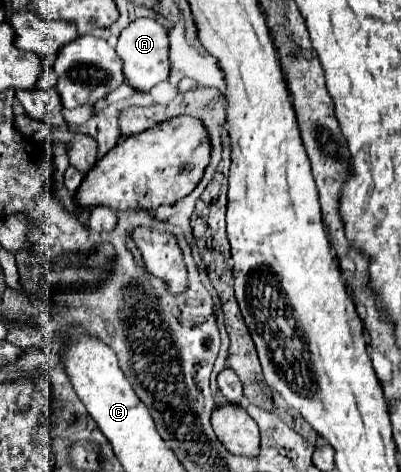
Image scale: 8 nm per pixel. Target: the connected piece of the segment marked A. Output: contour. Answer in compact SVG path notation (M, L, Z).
M140 17L140 19L132 21L122 31L122 35L118 37L116 53L124 61L124 73L126 73L128 83L132 83L140 93L146 93L156 83L168 79L168 71L170 71L170 63L168 63L168 31L158 21L148 19L148 17Z

